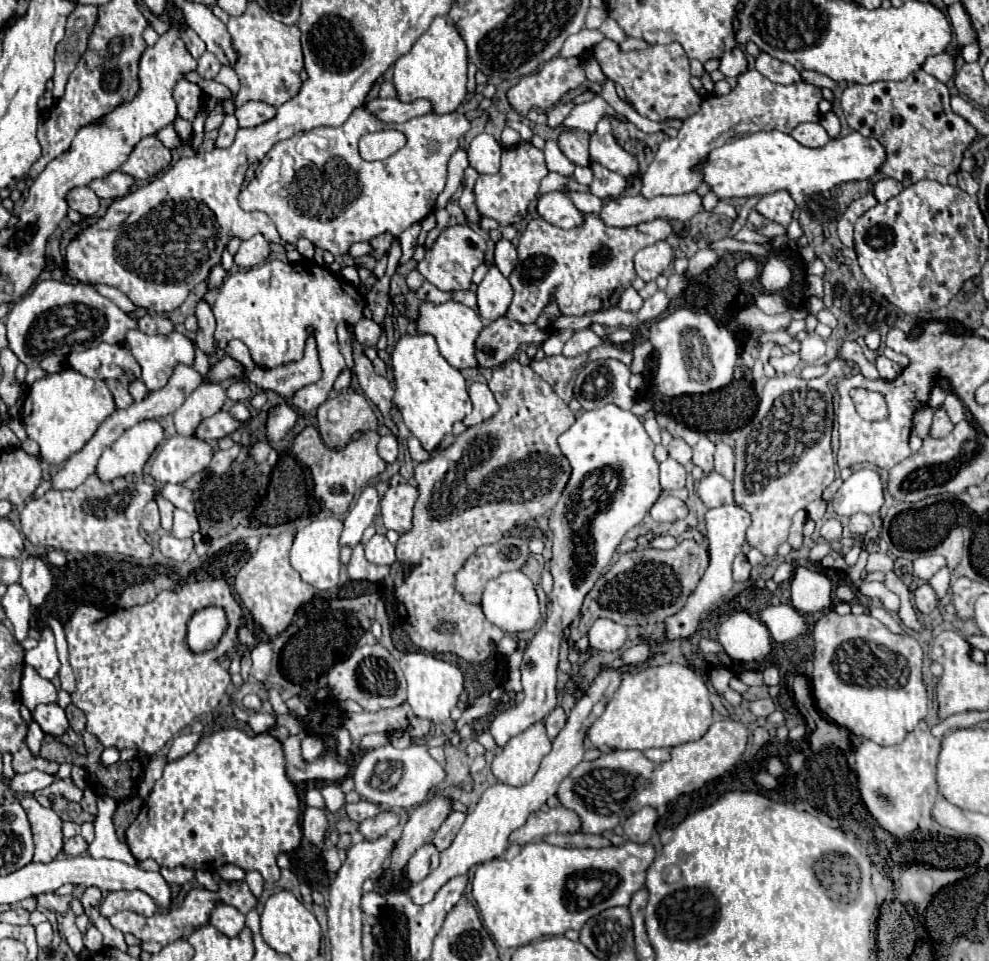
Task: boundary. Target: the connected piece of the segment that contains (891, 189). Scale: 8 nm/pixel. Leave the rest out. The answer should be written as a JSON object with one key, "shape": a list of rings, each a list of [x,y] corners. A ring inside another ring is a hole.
{"shape":[[[881,178],[875,186],[873,186],[873,194],[877,198],[877,202],[887,202],[889,198],[897,196],[903,190],[903,184],[893,180],[893,178]]]}

